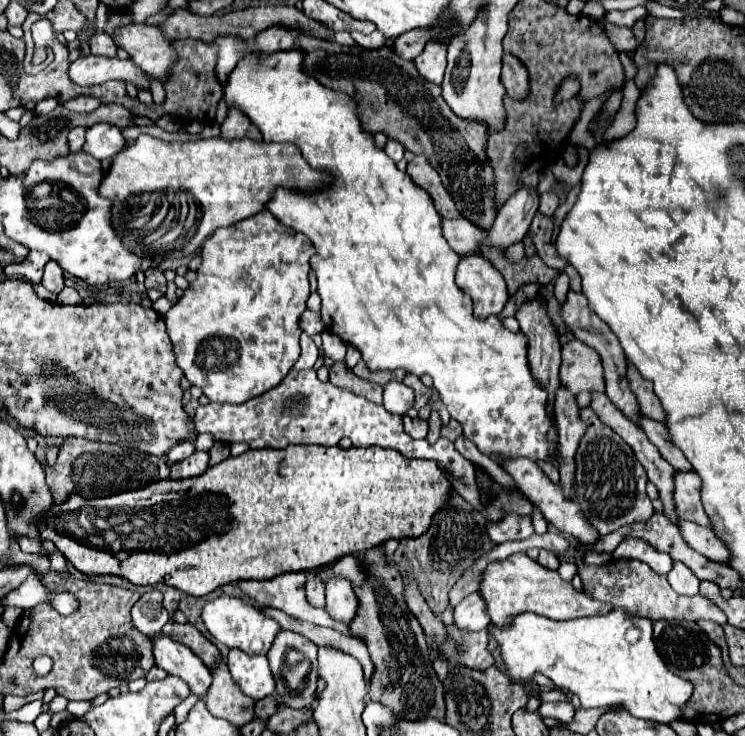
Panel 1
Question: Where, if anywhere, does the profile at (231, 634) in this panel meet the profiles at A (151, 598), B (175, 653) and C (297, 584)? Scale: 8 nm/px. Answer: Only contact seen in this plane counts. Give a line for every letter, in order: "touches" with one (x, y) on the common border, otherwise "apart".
A: apart
B: apart
C: touches (248, 599)

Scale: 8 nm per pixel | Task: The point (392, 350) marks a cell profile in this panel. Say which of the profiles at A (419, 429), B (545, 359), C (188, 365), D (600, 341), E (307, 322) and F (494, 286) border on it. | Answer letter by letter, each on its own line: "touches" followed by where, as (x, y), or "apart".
A: apart
B: touches (532, 375)
C: touches (295, 231)
D: apart
E: touches (322, 321)
F: touches (469, 296)

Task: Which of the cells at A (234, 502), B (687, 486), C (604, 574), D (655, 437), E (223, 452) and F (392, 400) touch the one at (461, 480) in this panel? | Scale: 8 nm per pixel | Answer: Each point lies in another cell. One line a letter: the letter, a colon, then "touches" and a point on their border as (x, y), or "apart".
A: touches (411, 457)
B: apart
C: apart
D: apart
E: touches (221, 442)
F: touches (391, 412)

